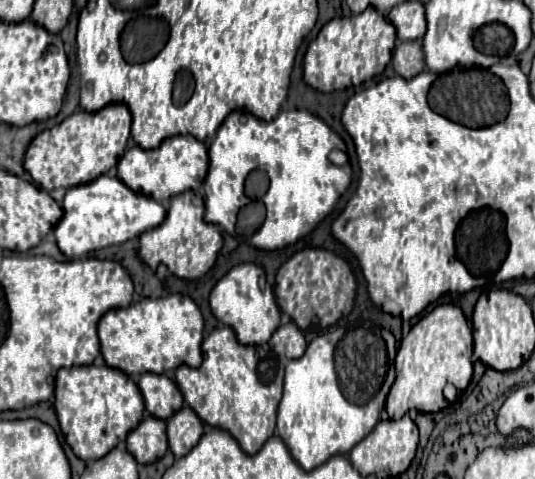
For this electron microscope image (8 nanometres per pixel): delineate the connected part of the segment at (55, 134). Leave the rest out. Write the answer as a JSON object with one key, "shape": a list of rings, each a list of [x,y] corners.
{"shape":[[[121,103],[107,105],[95,113],[75,111],[63,123],[39,133],[31,141],[25,153],[25,169],[33,181],[47,191],[89,183],[119,163],[129,139],[129,129],[131,113]]]}

